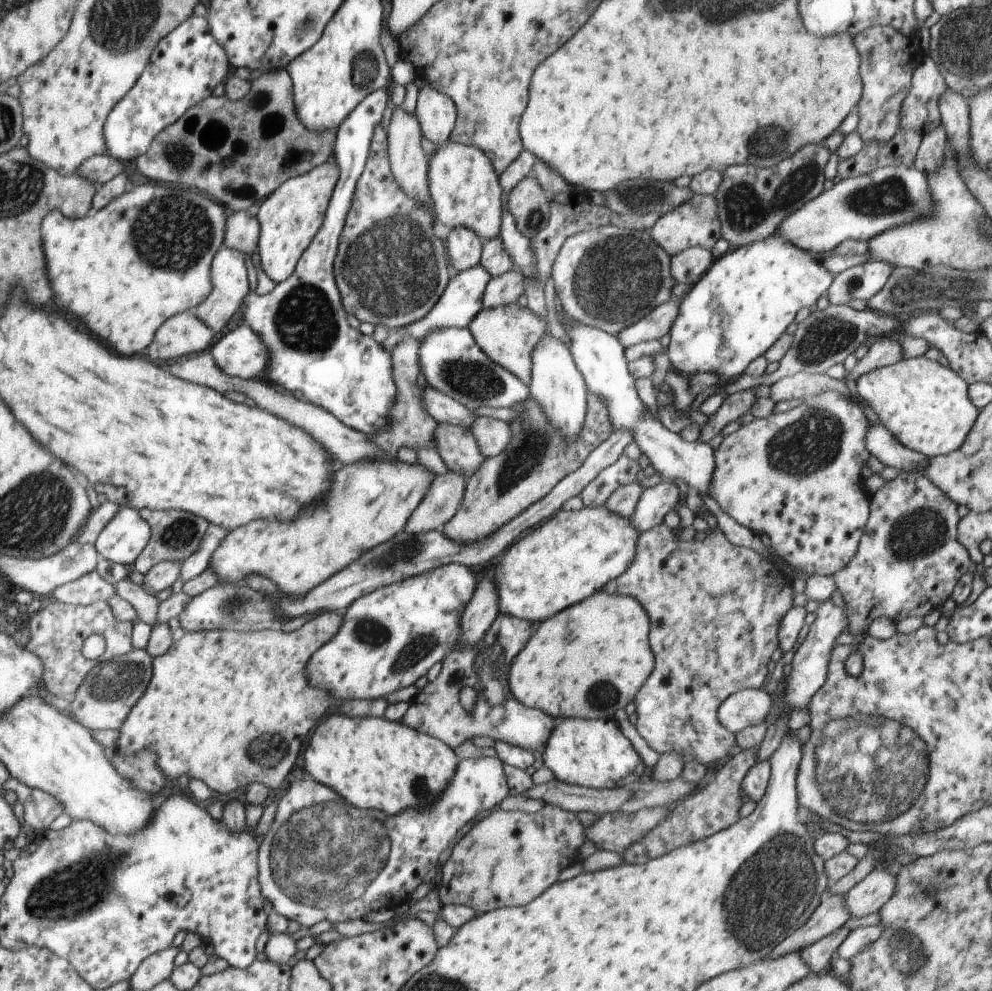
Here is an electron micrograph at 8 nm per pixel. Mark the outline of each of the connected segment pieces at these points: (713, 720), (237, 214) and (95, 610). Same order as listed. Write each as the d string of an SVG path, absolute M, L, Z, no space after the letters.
M663 522L658 526L649 528L647 531L639 534L637 542L637 556L631 562L631 565L615 579L609 580L602 589L608 594L626 595L634 597L646 609L651 622L649 632L649 643L655 658L655 667L636 693L633 700L637 712L637 722L635 724L638 734L646 741L646 744L652 750L655 750L660 756L666 753L678 753L681 757L694 756L694 760L703 765L712 764L717 760L722 760L730 754L732 746L737 744L735 734L731 733L718 718L718 707L731 694L744 689L762 689L768 682L768 662L772 652L779 648L779 626L785 614L794 607L794 597L796 594L792 584L786 575L784 575L773 563L764 560L759 552L746 547L737 547L730 544L726 535L720 529L709 528L704 540L690 540L687 542L677 542L678 532L669 529Z
M235 211L230 213L229 222L226 226L225 244L231 249L239 250L251 256L253 252L256 252L259 236L260 229L257 217L249 216L246 214L246 211Z
M62 600L52 602L43 610L30 617L30 640L24 645L29 651L41 658L44 663L43 682L45 688L58 698L73 700L75 693L92 672L96 662L84 658L81 653L83 642L93 634L105 636L106 650L97 662L112 660L128 654L132 646L132 628L135 623L115 619L106 601L93 602L87 605L64 603Z

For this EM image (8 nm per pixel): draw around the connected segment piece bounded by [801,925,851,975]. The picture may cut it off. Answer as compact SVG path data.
M844 925L801 950L803 959L809 964L812 974L818 975L830 969L832 958L836 957L838 947L846 940L850 931Z

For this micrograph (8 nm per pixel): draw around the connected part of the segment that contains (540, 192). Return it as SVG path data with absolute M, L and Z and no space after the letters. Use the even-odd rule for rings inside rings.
M534 174L526 177L509 194L507 209L514 215L518 230L531 239L548 226L550 221L548 193Z

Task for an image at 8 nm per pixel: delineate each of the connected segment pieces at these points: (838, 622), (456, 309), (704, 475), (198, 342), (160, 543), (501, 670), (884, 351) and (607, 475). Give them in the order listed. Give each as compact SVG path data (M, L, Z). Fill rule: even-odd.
M824 601L818 606L818 610L814 612L816 620L807 627L803 635L803 643L800 644L793 661L791 663L792 670L785 680L785 689L783 690L782 714L771 724L764 734L764 740L760 743L757 762L769 759L771 755L780 747L786 733L789 732L789 721L793 710L800 708L808 708L812 697L820 687L826 682L832 649L835 647L836 638L849 628L849 620L847 614L834 605L832 601Z
M478 263L468 270L452 273L446 290L442 293L440 300L434 305L434 308L419 321L392 330L390 336L381 345L390 353L400 342L400 339L406 335L412 335L421 343L421 340L426 334L431 333L431 330L442 327L468 327L472 320L474 320L474 317L483 308L483 294L492 277L481 263Z
M559 316L558 320L568 334L567 345L587 388L607 402L609 417L615 430L624 429L633 432L633 440L641 452L648 456L650 464L660 478L671 481L682 480L684 486L690 486L700 494L709 494L709 484L715 469L715 452L708 443L683 440L678 433L671 432L652 418L648 407L636 393L635 380L628 372L628 362L624 357L626 348L619 338L580 321L568 322L565 319L561 321Z
M192 312L170 317L170 322L158 331L158 342L149 346L147 356L152 360L176 360L188 354L198 354L212 344L212 330Z
M142 509L141 517L146 518L145 521L150 522L150 526L154 526L154 542L150 542L150 550L146 550L146 554L142 554L142 558L138 557L132 564L132 567L135 567L143 575L160 561L180 561L182 563L192 553L197 552L210 523L200 515L188 511L178 512L178 510L155 511Z
M498 613L490 628L485 632L485 637L480 645L461 645L458 643L445 656L443 668L440 670L435 680L430 680L427 686L418 692L410 702L409 709L402 722L420 732L436 737L445 742L451 749L472 739L475 736L490 737L495 741L525 748L529 751L544 748L551 730L554 728L556 718L546 714L543 710L524 706L519 700L514 698L511 693L508 676L509 668L513 658L526 646L532 634L532 623L529 620L513 617L504 613ZM471 686L477 692L474 710L468 713L458 698L461 688Z
M886 335L872 344L866 356L858 359L851 371L846 371L845 382L852 394L857 392L857 379L880 367L893 365L902 360L902 347L898 340Z
M621 456L614 464L601 470L594 480L591 480L579 494L583 506L601 507L609 496L619 487L636 481L640 470L638 461Z

